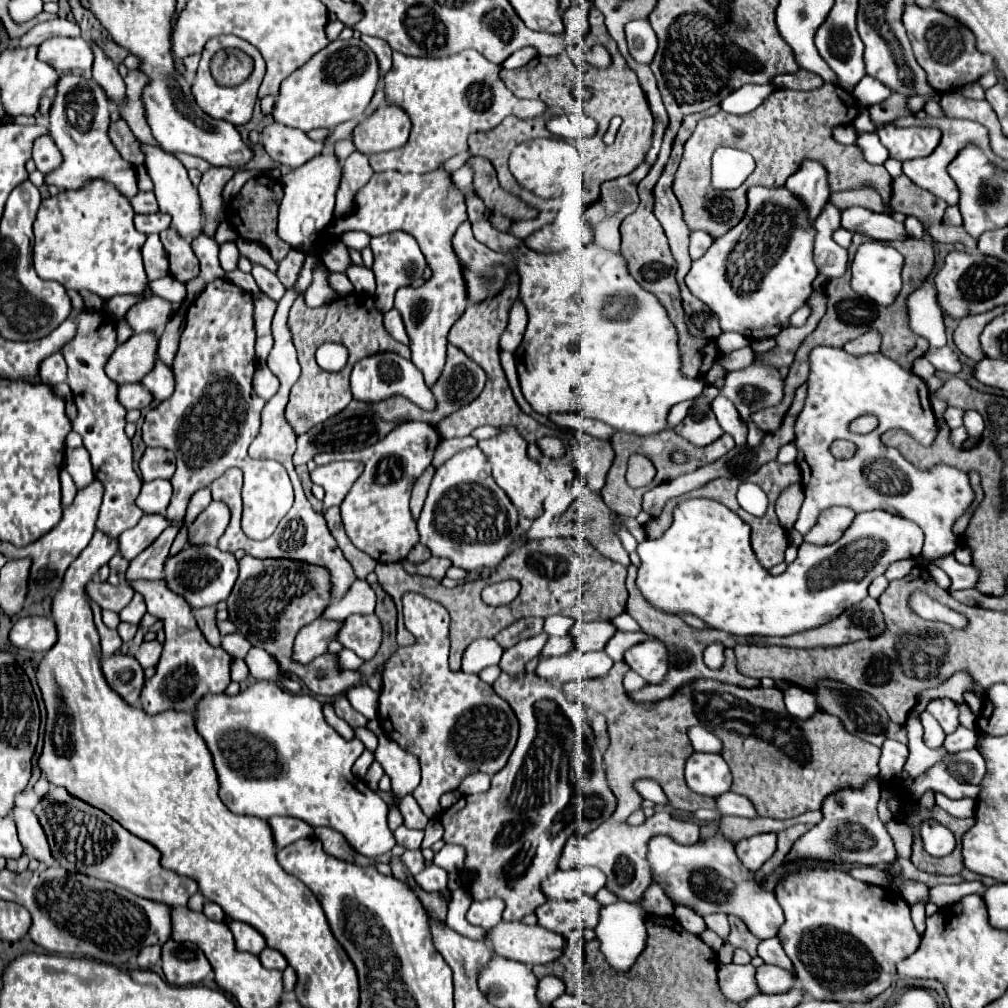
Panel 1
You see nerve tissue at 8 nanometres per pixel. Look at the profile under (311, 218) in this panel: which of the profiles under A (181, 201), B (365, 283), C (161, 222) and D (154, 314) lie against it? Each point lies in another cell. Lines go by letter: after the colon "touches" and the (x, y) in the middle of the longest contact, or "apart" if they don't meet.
A: apart
B: apart
C: apart
D: apart

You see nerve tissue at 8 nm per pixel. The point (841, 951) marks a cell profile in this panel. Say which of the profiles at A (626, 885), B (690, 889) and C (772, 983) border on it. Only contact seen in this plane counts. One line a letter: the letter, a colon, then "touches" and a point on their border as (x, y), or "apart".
A: apart
B: touches (782, 910)
C: touches (795, 977)

